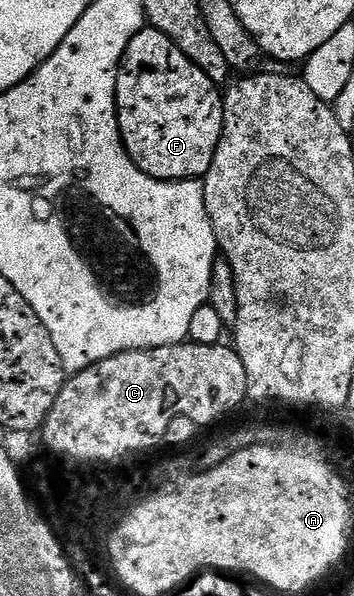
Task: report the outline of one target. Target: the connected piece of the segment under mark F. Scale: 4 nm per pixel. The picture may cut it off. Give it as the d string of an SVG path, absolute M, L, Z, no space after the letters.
M147 26L138 31L132 42L128 42L122 65L118 67L116 102L122 141L140 171L154 180L205 177L212 166L224 126L224 96L219 85L214 84L212 78L208 78L208 74L192 63L168 37L160 34L160 30Z

